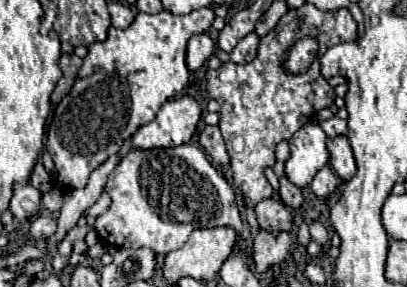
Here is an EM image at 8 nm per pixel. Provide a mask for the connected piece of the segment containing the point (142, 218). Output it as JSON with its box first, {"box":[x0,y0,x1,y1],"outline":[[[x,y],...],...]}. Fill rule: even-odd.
{"box":[95,144,243,258],"outline":[[[181,144],[175,148],[151,148],[151,150],[131,150],[121,158],[121,164],[109,174],[105,192],[111,196],[111,206],[95,222],[99,238],[115,248],[149,248],[157,258],[181,248],[187,236],[197,228],[219,228],[229,226],[237,232],[241,240],[243,222],[239,216],[233,186],[223,178],[223,174],[209,162],[203,148],[195,144]]]}

